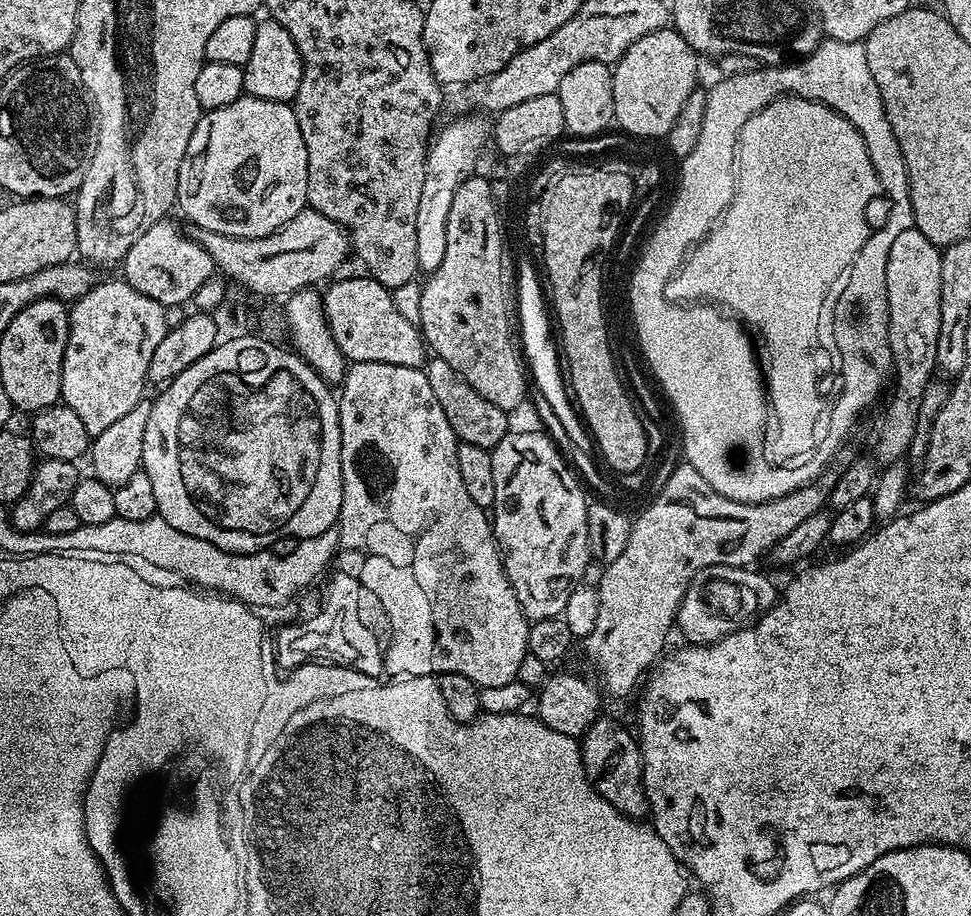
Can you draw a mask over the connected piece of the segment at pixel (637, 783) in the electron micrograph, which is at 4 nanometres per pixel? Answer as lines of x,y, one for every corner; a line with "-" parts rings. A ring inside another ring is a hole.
597,718
579,741
584,774
592,781
592,789
614,810
632,820
643,821
649,815
648,799
644,793
644,767
640,761
640,745
616,720

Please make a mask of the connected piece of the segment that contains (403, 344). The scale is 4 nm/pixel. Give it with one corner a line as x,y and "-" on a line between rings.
359,274
360,276
348,276
345,280
340,280
341,278
336,278
327,285
328,289
323,289
322,299
323,299
323,311
325,320
328,323
330,334
333,335
334,342
337,343
338,348
341,350
341,354
344,355
345,361
348,362
386,362
387,364
393,364
394,366
410,366
411,368
424,368
426,364
426,345
424,343
424,337
417,325
410,323
406,320
406,317
399,312
398,307
395,305
395,298
393,293
386,287
382,286
376,281
373,276
367,274

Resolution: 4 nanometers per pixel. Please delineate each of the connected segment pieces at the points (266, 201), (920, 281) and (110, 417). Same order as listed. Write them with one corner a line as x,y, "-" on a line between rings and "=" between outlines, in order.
250,95
240,96
234,102
230,102
230,106
222,106
205,111
201,115
198,126
194,126
194,134
190,134
190,146
186,146
186,154
182,158
182,166
178,170
178,190
176,191
176,203
179,211
184,211
184,216
188,220
193,220
191,223
198,228
206,230
214,230
218,234
230,234
238,238
262,238
266,234
270,234
274,230
278,230
282,226
286,226
286,222
290,222
290,218
294,218
294,214
298,214
308,202
308,159
306,158
306,142
302,142
302,130
298,130
298,118
296,117
296,109
291,103
283,104
282,102
270,102
266,98
254,98
=
915,228
902,230
894,246
890,246
890,258
886,261
884,275
883,300
888,303
888,341
892,351
892,367
894,369
894,388
896,393
880,420
880,433
876,436
875,459
887,466
903,461
908,455
908,447
914,439
915,426
918,423
918,410
921,409
923,391
934,380
938,358
938,326
942,326
942,252
926,234
=
123,278
101,279
89,292
71,301
60,398
78,414
89,437
102,434
145,399
150,357
170,327
164,312
165,305
138,294

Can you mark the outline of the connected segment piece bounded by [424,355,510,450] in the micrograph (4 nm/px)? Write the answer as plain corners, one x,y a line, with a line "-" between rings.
433,355
427,361
424,373
426,378
430,378
430,387
438,397
438,403
446,414
446,422
450,422
450,430
454,430
459,443
491,450
498,446
498,442
502,442
502,438
510,431
509,413
494,406
494,402
489,402
487,398
482,398
482,394
478,394
478,390
474,390
474,386
470,386
470,382
466,382
466,378
462,378
462,374
450,366
450,362
442,362
442,358

